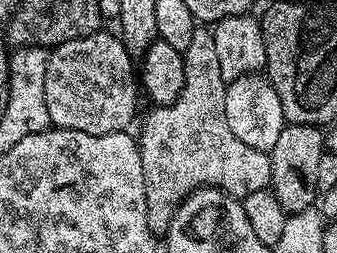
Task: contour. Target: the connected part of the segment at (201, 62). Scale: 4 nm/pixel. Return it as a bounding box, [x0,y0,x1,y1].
[137,27,271,235]

